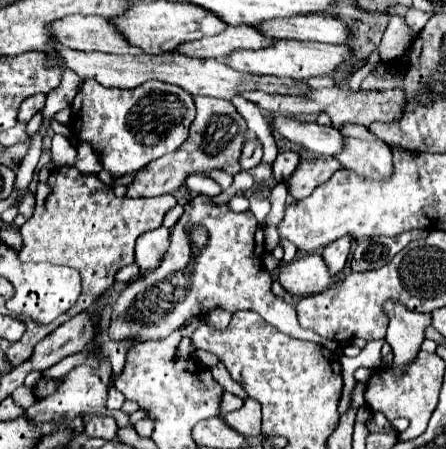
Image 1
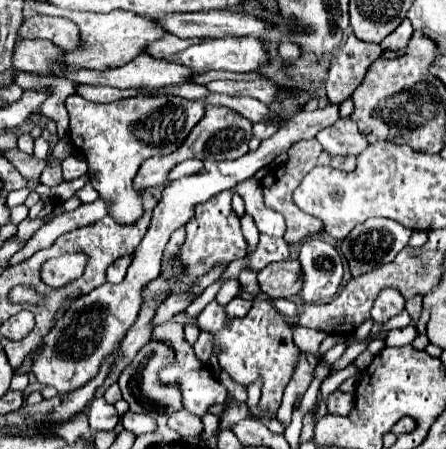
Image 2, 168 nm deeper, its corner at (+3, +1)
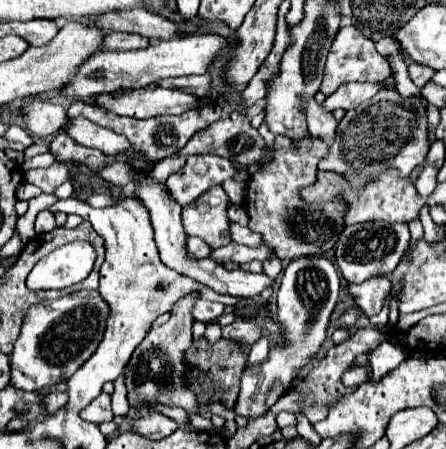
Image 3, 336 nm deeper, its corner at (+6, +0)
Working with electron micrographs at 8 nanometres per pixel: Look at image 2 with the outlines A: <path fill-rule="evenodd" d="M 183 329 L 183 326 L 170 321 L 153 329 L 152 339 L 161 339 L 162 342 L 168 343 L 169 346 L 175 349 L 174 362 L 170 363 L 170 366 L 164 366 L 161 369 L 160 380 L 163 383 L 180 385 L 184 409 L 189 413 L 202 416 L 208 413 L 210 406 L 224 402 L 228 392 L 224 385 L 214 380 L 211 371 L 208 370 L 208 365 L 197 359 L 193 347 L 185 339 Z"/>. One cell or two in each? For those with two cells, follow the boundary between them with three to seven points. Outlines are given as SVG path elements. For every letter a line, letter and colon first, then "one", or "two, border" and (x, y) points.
A: one

